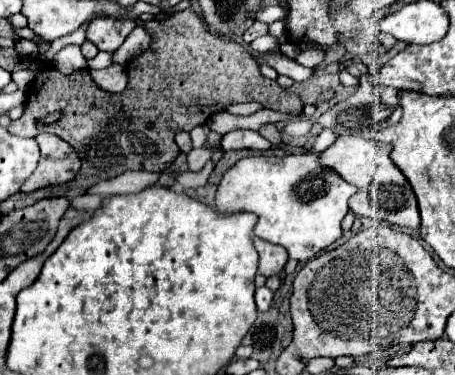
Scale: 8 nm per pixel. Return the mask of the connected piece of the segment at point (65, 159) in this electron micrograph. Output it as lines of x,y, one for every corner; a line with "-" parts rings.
40,133
36,135
36,141
40,145
40,163
36,171
24,181
22,191
30,193
40,187
50,187
50,185
64,185
72,181
80,169
80,159
76,157
74,149
62,141
56,135

